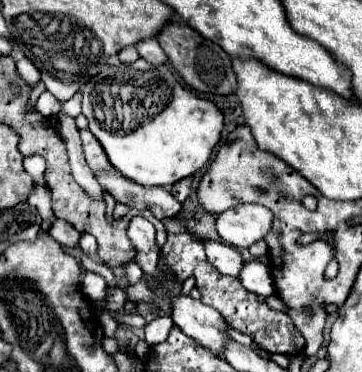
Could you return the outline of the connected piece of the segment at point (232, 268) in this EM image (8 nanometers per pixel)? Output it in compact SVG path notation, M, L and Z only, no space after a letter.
M205 241L205 249L207 249L207 259L209 263L223 275L231 275L231 277L239 277L245 259L241 257L241 253L225 243L217 243L217 241Z

